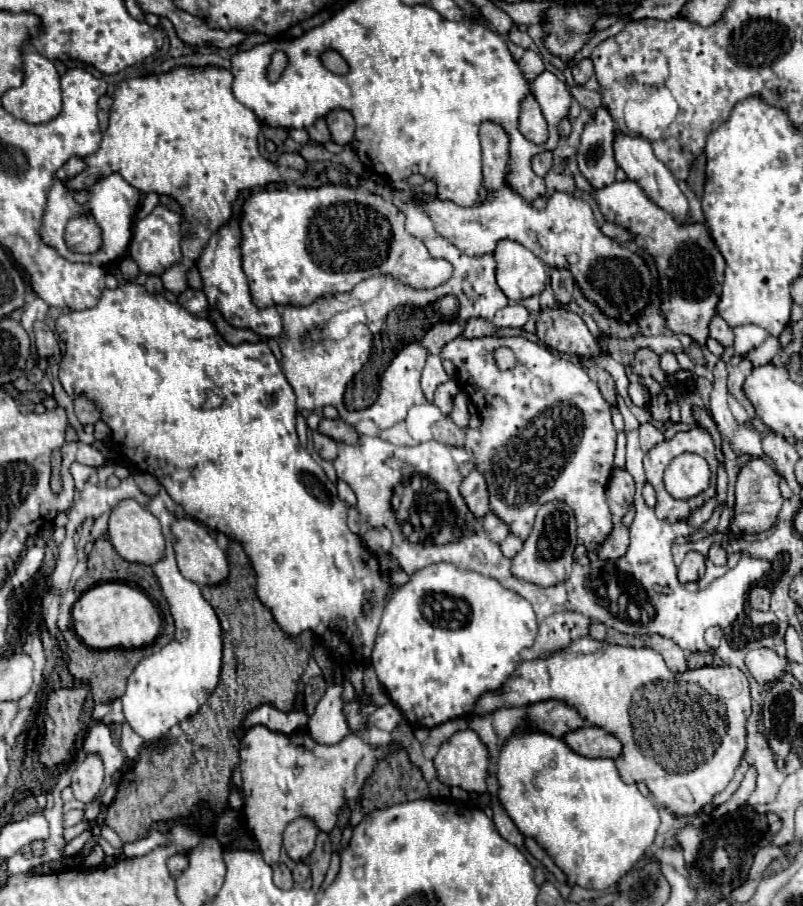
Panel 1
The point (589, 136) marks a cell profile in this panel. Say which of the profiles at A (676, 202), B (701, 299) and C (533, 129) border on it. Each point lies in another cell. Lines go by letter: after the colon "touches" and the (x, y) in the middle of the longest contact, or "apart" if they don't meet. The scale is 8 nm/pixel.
A: touches (612, 149)
B: touches (593, 185)
C: apart

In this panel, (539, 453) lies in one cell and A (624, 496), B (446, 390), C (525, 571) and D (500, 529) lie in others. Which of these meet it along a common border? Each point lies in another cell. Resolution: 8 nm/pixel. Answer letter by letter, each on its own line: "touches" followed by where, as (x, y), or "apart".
A: touches (606, 498)
B: touches (457, 383)
C: touches (555, 501)
D: touches (501, 520)

